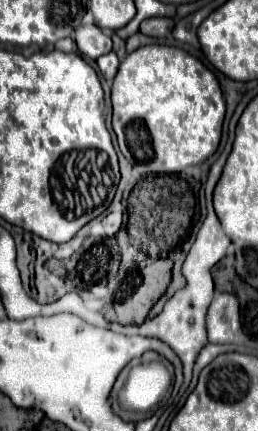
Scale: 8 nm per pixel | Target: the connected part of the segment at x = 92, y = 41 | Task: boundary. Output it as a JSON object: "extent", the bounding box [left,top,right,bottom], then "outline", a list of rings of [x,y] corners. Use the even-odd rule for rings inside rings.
{"extent":[76,23,112,59],"outline":[[[88,23],[88,25],[80,25],[76,29],[76,45],[78,45],[78,51],[90,59],[98,59],[106,53],[112,51],[112,39],[100,29],[96,27],[94,23]]]}

